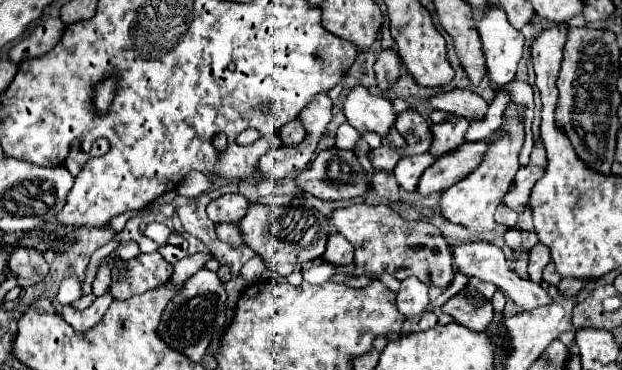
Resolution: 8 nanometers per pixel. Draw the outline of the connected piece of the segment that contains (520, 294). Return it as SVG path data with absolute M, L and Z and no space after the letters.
M458 242L456 246L452 246L452 260L458 272L466 274L466 276L474 276L480 278L484 282L492 282L496 284L506 296L510 296L522 310L532 310L538 306L544 306L550 302L550 296L546 294L546 290L542 288L542 284L534 284L534 282L526 282L522 280L514 270L508 268L508 260L504 256L504 250L498 248L496 244L490 242Z

